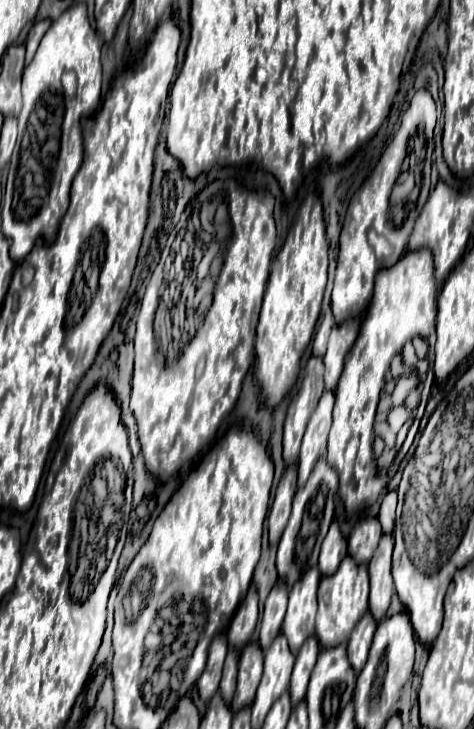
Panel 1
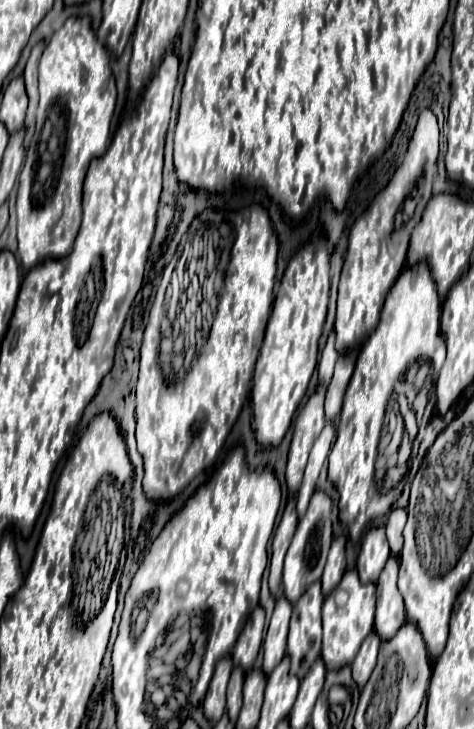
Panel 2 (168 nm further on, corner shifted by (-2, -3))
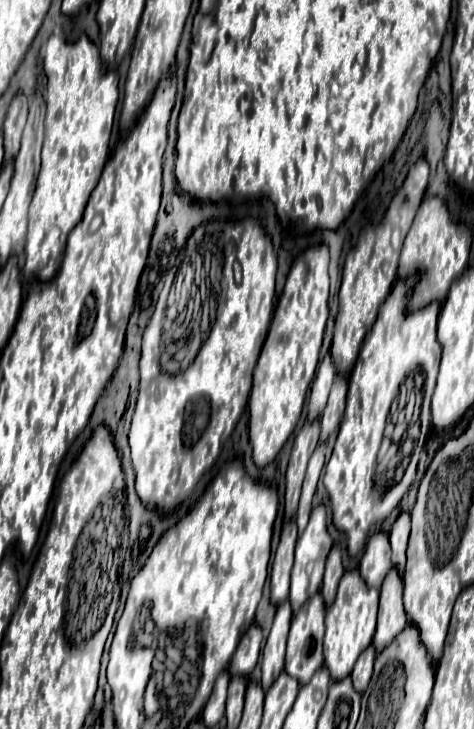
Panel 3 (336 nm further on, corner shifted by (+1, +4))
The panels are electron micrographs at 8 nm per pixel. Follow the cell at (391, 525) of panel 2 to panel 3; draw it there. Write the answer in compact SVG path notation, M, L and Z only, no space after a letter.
M401 512L389 534L391 550L393 550L393 566L399 570L399 574L403 574L403 566L405 566L405 548L407 548L409 528L411 528L409 512Z

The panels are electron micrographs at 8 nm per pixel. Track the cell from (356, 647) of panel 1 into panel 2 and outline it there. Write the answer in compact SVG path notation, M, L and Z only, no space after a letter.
M370 633L366 641L362 643L356 659L352 661L352 679L358 683L358 687L364 687L374 665L376 665L376 655L380 647L380 637L376 633Z

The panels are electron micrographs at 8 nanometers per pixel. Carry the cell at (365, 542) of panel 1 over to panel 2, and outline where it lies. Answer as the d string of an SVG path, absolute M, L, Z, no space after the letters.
M384 527L370 529L362 539L362 547L360 547L358 561L356 561L360 581L362 583L376 583L388 555L390 555L390 547L386 541Z

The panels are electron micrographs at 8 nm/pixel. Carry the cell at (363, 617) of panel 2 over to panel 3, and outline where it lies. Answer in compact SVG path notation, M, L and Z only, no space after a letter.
M359 570L345 572L339 584L337 598L327 608L327 616L325 616L327 632L325 632L323 652L325 652L325 668L331 672L333 680L347 678L359 654L371 644L375 634L375 624L377 624L377 606L379 606L379 590L367 588Z

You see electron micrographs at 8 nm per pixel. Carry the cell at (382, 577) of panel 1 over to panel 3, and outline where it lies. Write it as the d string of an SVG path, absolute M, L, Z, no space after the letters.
M393 568L381 588L377 632L373 636L373 646L377 652L383 652L395 636L407 626L407 614L403 610L403 580Z

